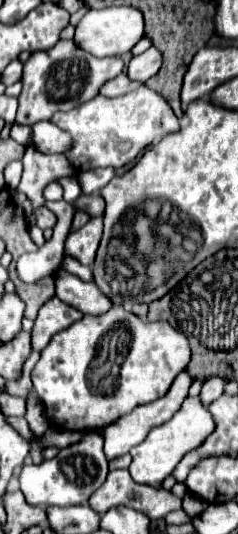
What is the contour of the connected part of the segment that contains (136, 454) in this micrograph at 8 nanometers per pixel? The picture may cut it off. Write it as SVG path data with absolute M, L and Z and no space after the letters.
M186 398L186 402L182 402L180 410L166 424L152 428L150 434L146 436L146 440L142 444L134 446L134 450L130 450L130 456L132 456L132 464L128 468L130 476L142 484L160 488L162 480L172 474L172 470L176 468L180 458L188 450L200 446L212 430L214 430L214 420L212 420L210 412L206 410L206 406L202 406L200 398Z

